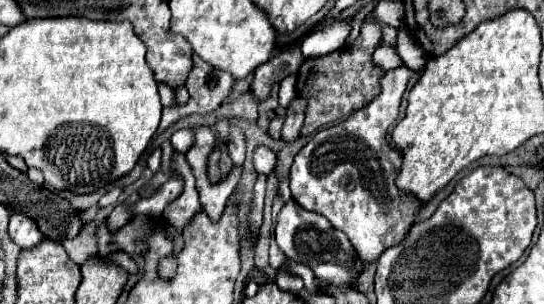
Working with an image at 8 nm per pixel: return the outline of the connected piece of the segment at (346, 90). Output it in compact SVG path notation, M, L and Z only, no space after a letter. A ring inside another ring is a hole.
M363 22L361 34L353 44L319 58L307 58L301 64L297 74L297 94L299 98L307 100L305 124L301 128L301 136L309 136L329 122L347 118L351 112L363 108L365 102L371 102L379 94L381 78L385 76L385 70L373 62L373 52L379 44L381 44L381 24Z

